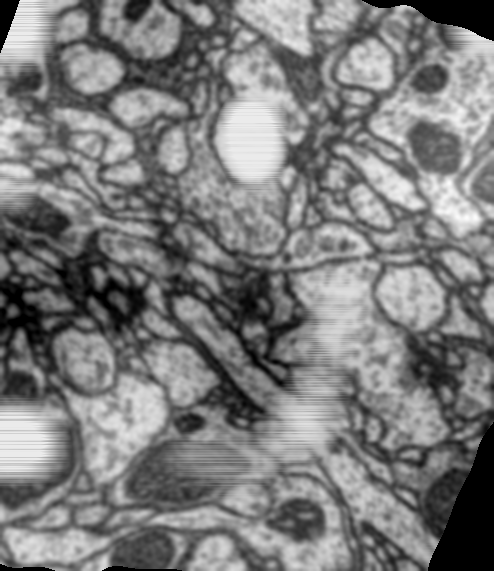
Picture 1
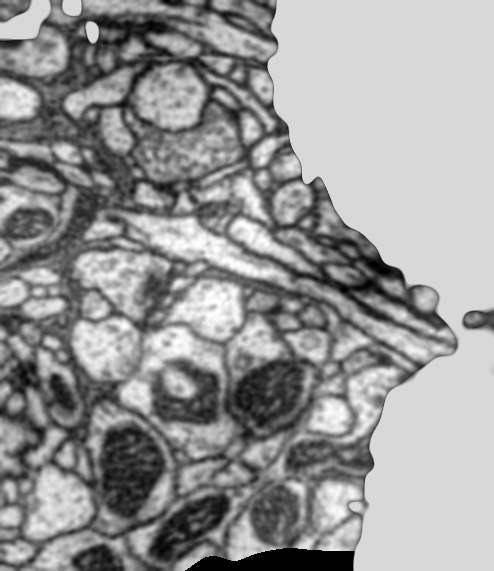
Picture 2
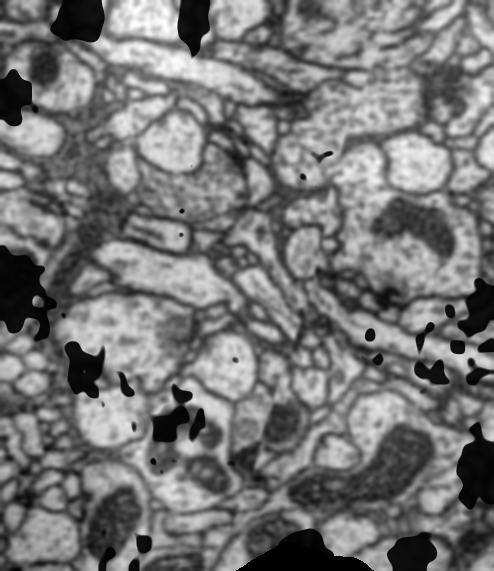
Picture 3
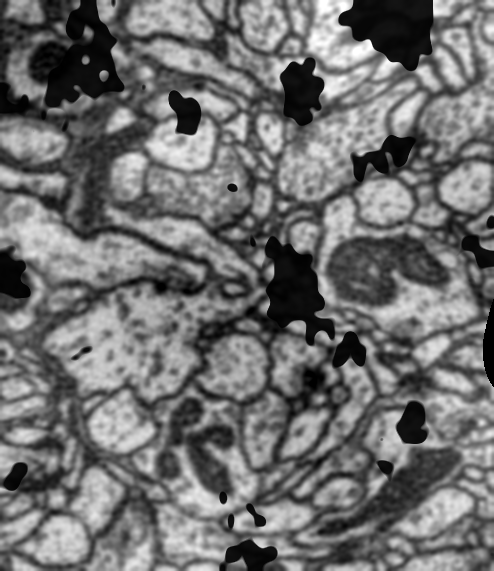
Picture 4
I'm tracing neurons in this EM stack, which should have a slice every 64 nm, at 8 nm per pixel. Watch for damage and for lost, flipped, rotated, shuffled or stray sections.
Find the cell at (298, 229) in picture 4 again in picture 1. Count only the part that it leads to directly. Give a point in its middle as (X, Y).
(294, 347)

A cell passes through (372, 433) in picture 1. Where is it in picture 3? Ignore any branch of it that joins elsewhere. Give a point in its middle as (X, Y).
(419, 316)

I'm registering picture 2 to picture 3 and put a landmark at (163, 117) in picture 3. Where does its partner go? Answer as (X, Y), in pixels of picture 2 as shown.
(156, 74)

